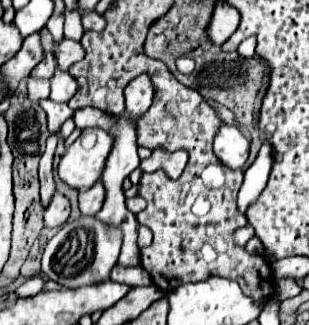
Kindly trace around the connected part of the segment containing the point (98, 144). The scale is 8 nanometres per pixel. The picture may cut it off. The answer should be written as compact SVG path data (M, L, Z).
M100 128L82 130L80 138L68 146L58 164L60 180L76 190L94 186L100 180L112 142L112 136Z

